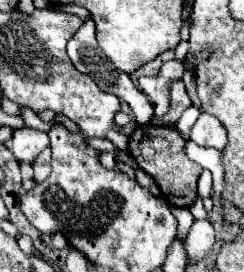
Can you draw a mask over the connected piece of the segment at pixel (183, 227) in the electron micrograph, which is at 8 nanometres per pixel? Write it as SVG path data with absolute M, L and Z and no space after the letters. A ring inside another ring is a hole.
M171 207L171 209L175 211L175 217L179 221L179 233L177 233L177 237L183 239L187 235L191 223L193 223L193 215L189 213L189 209L181 209L181 207Z

